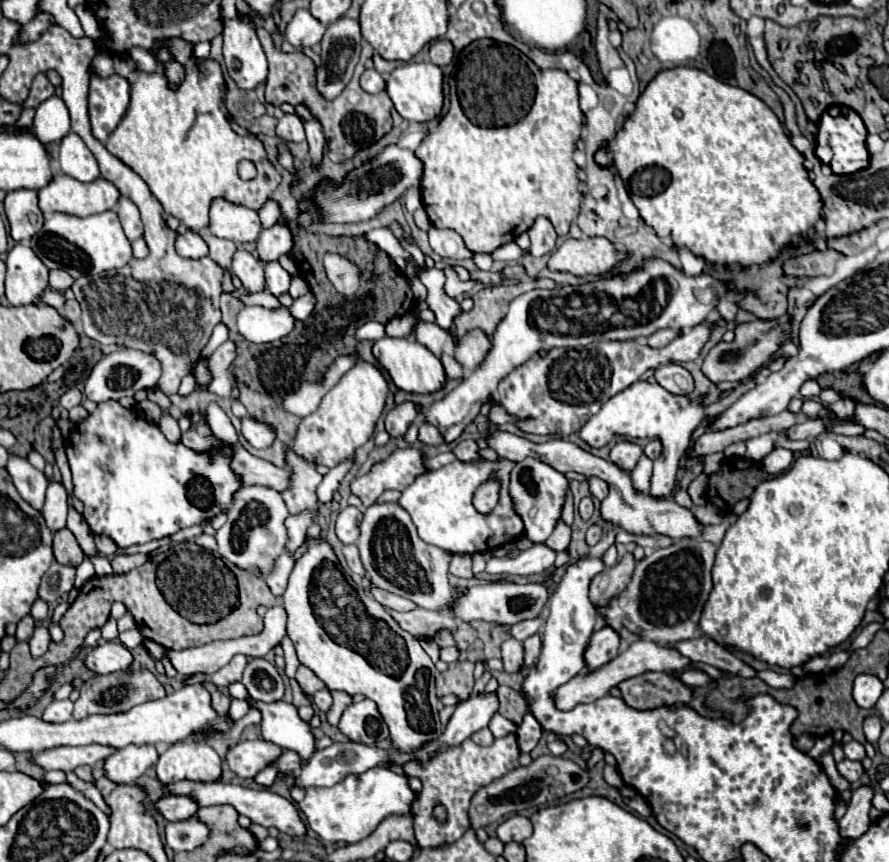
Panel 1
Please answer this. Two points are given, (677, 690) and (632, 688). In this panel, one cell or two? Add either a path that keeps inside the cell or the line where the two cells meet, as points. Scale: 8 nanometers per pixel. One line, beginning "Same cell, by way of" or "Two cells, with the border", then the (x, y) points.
Same cell, by way of (675, 694)

